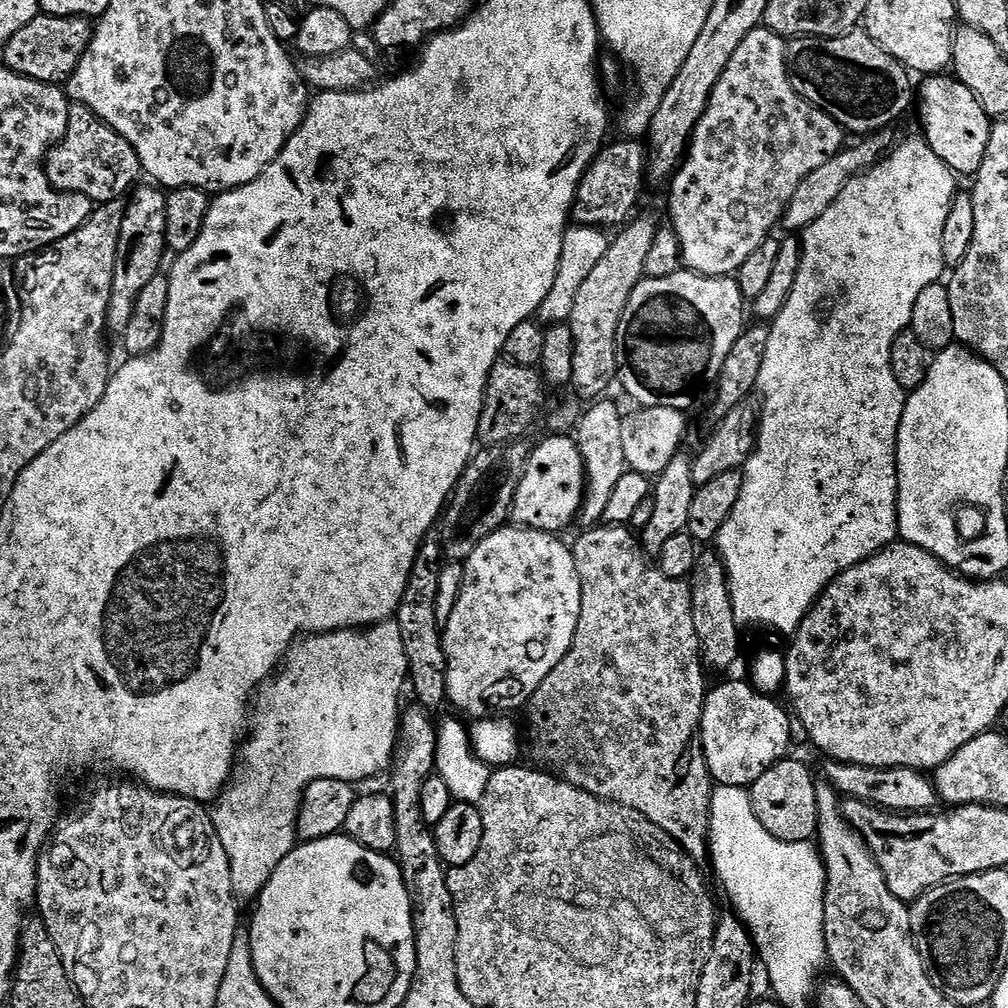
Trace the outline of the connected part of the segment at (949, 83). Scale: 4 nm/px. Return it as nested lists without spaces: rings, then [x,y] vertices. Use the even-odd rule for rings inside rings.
[[[932,74],[925,80],[928,81],[921,88],[919,85],[918,88],[920,124],[924,127],[923,139],[928,141],[930,150],[934,150],[934,154],[938,154],[938,158],[942,158],[942,162],[946,162],[946,166],[953,172],[961,177],[975,177],[976,172],[982,166],[982,158],[986,158],[986,146],[990,142],[993,121],[986,114],[986,110],[982,110],[978,98],[974,98],[974,94],[970,94],[970,90],[966,90],[966,86],[962,86],[962,82],[956,79],[955,75]]]

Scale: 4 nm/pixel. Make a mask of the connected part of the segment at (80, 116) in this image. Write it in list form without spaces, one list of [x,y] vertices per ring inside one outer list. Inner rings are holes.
[[[75,102],[68,105],[66,135],[48,151],[44,169],[46,178],[50,178],[60,192],[86,194],[86,198],[90,198],[96,206],[127,197],[137,187],[141,179],[139,176],[142,176],[140,159],[134,146],[130,146],[122,134],[98,118],[94,110]]]

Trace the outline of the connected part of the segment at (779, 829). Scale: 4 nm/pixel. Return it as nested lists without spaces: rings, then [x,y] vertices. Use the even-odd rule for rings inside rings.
[[[785,758],[766,770],[750,789],[754,812],[774,838],[782,842],[812,840],[817,828],[816,780],[807,766]]]

